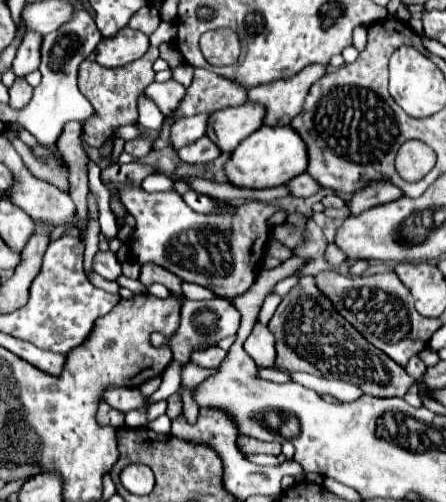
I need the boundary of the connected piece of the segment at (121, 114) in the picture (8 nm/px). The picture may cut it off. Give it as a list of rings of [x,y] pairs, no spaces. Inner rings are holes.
[[[150,46],[148,52],[126,64],[120,68],[104,68],[98,62],[92,60],[84,60],[78,68],[78,88],[82,90],[82,94],[92,102],[96,114],[92,118],[88,118],[84,122],[84,138],[90,146],[102,146],[106,140],[112,138],[112,132],[118,126],[124,124],[134,124],[138,118],[138,110],[136,110],[136,98],[138,94],[142,94],[154,80],[154,70],[152,64],[158,58],[158,48]]]

